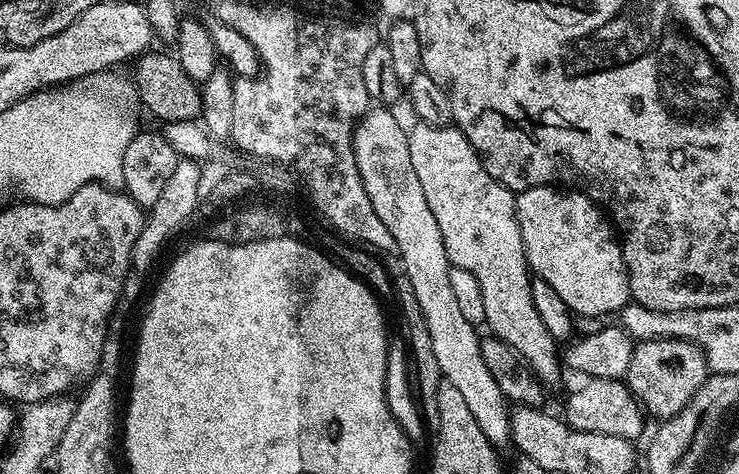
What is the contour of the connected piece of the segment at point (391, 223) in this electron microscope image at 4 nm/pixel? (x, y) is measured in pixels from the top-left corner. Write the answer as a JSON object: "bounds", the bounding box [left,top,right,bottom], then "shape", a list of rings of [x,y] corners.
{"bounds":[352,106,512,449],"shape":[[[372,106],[356,122],[356,129],[352,132],[352,145],[354,146],[354,158],[358,166],[358,174],[362,178],[362,186],[366,186],[366,194],[370,198],[370,206],[374,206],[374,214],[382,218],[386,230],[394,234],[396,252],[404,263],[403,275],[410,278],[414,286],[414,295],[422,308],[422,315],[426,320],[426,327],[430,332],[431,345],[434,346],[435,360],[438,361],[443,379],[450,385],[451,391],[459,392],[462,402],[466,402],[466,410],[478,422],[482,434],[491,442],[493,449],[509,447],[512,438],[510,426],[510,404],[504,399],[502,390],[498,390],[498,382],[486,370],[486,362],[482,362],[482,339],[477,325],[466,322],[462,315],[455,294],[450,287],[450,265],[446,246],[442,242],[442,230],[438,230],[438,221],[434,219],[434,213],[426,202],[426,194],[422,194],[422,186],[418,182],[418,174],[414,174],[414,166],[410,162],[410,150],[407,148],[408,134],[405,125],[396,121],[395,111],[384,106]]]}

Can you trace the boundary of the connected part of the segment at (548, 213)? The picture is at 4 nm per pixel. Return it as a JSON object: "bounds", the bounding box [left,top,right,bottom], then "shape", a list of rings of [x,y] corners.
{"bounds":[515,184,630,316],"shape":[[[543,184],[515,193],[516,221],[522,234],[528,267],[539,279],[545,280],[562,298],[568,311],[576,316],[603,316],[619,313],[630,303],[628,268],[624,265],[624,249],[609,217],[579,190]]]}

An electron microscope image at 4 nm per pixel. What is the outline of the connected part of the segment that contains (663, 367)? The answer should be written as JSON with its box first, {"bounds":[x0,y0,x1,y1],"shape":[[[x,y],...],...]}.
{"bounds":[626,338,710,422],"shape":[[[657,338],[641,340],[633,347],[626,383],[645,413],[649,417],[657,416],[657,421],[663,422],[676,416],[688,405],[690,398],[694,398],[709,375],[710,369],[704,351],[693,340]]]}

